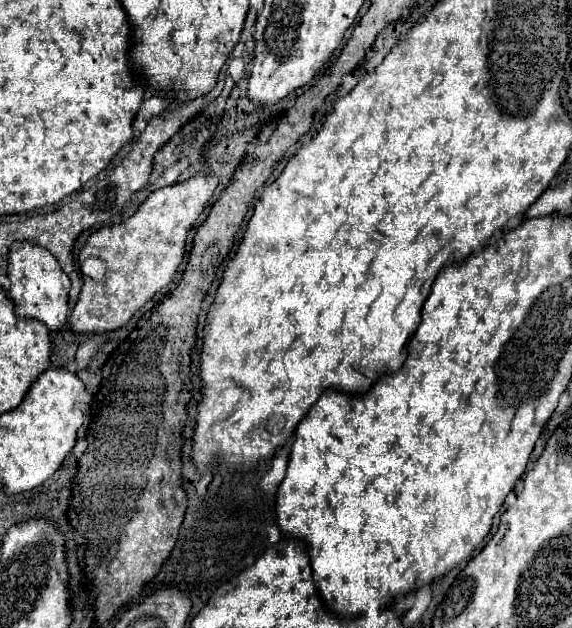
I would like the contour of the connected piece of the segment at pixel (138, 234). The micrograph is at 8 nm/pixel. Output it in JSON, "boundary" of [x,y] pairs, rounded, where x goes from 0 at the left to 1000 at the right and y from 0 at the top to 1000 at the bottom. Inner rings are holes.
{"boundary":[[[372,279],[334,282],[334,285],[323,285],[316,291],[285,298],[285,301],[264,307],[257,314],[257,320],[243,326],[236,342],[226,346],[222,352],[194,358],[194,361],[177,361],[173,368],[159,371],[149,393],[138,403],[140,430],[156,408],[171,409],[187,420],[187,444],[184,444],[184,451],[166,451],[163,444],[145,444],[145,460],[138,467],[135,486],[124,498],[124,505],[117,508],[117,518],[124,521],[124,527],[131,527],[138,533],[149,533],[156,527],[159,530],[205,527],[208,521],[215,521],[233,505],[236,495],[243,495],[260,476],[267,476],[271,467],[278,467],[285,457],[292,457],[299,451],[316,412],[320,412],[327,371],[337,361],[337,355],[344,352],[344,346],[351,342],[351,336],[358,333],[358,326],[369,317],[376,298],[379,298],[379,282],[372,282]]]}

